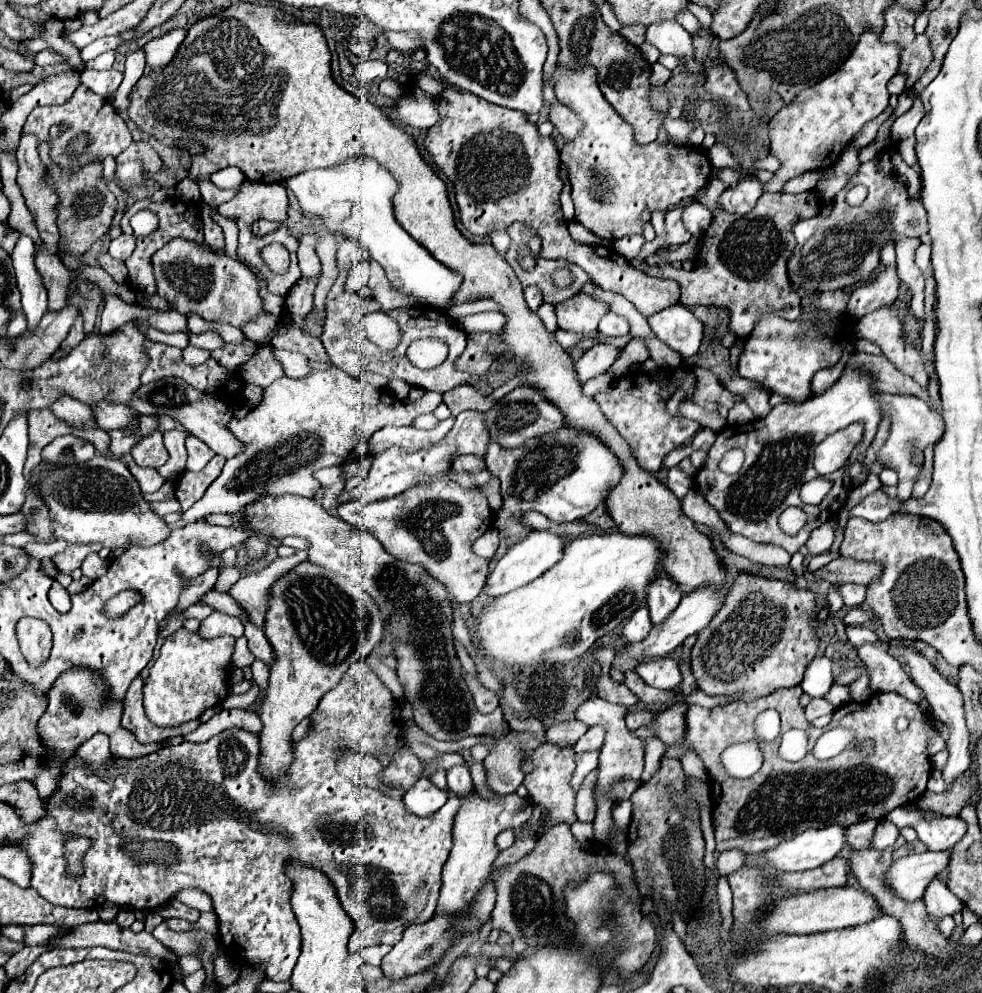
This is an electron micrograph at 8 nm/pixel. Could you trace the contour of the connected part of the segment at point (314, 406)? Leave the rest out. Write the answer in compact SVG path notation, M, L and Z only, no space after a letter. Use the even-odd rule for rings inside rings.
M335 366L327 372L313 372L311 376L303 380L294 380L284 376L277 379L265 392L263 400L255 408L253 414L247 414L245 418L231 418L229 430L231 434L243 444L243 452L235 458L229 458L223 466L223 472L219 478L207 488L203 498L187 512L181 512L181 518L173 524L167 524L167 528L177 530L183 528L195 520L201 520L207 514L235 514L243 506L253 504L253 500L259 500L259 496L283 496L283 494L297 494L305 498L313 498L319 490L319 482L313 478L313 472L329 466L339 466L347 460L351 460L353 452L363 444L369 442L373 432L377 432L383 426L411 426L413 420L421 414L433 412L443 402L443 394L439 392L425 392L419 400L397 400L389 396L389 404L383 402L381 392L375 386L361 384L359 380L351 378L347 372L337 370Z

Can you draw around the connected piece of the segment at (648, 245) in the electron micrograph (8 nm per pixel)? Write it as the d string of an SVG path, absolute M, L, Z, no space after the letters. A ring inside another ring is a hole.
M683 206L679 208L673 208L665 214L665 236L663 238L655 238L653 242L645 242L641 246L641 252L639 252L639 260L645 260L649 254L657 252L659 248L671 248L671 246L681 246L685 242L691 240L691 234L687 228L683 228L683 222L681 222L681 214L683 214Z

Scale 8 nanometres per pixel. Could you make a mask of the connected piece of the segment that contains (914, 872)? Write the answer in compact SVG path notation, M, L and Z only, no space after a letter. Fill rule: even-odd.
M921 852L893 860L885 872L885 882L903 900L913 902L923 896L931 876L939 876L949 864L951 852Z

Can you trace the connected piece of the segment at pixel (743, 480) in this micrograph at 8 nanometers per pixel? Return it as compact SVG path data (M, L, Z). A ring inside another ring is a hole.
M845 368L845 372L843 372L843 376L827 390L827 392L823 392L823 394L819 394L819 396L811 396L805 404L799 404L799 406L791 406L791 404L779 404L779 406L775 406L773 410L771 410L771 414L767 416L767 418L761 418L761 420L753 420L753 422L749 422L749 424L745 424L745 426L727 426L727 428L723 428L719 434L717 434L717 440L715 440L715 444L713 444L713 448L709 450L709 458L707 458L707 462L705 462L705 466L703 466L703 470L701 470L701 474L705 474L705 480L699 480L697 478L697 490L699 490L699 486L703 486L703 496L705 496L705 500L719 512L719 516L721 516L721 520L727 524L727 528L729 528L729 532L733 532L733 534L741 534L741 536L747 536L747 538L751 538L751 540L755 540L755 542L763 542L763 544L775 544L775 546L781 546L781 548L785 548L789 554L795 554L805 542L807 542L807 538L809 538L809 534L815 530L815 528L819 528L823 522L827 522L829 518L833 518L833 514L837 514L843 506L845 506L845 502L847 502L847 496L849 496L849 492L851 492L851 486L849 486L849 476L847 476L847 470L845 470L845 484L843 484L843 496L827 496L825 498L825 502L821 502L821 504L817 504L817 506L809 506L809 504L805 504L803 500L801 500L801 496L799 496L799 490L801 490L801 486L805 484L805 482L809 482L809 480L813 480L813 478L817 478L819 474L815 472L815 468L813 468L813 450L815 450L815 446L823 440L823 438L827 438L829 434L833 434L833 432L837 432L837 430L841 430L841 428L847 428L849 424L853 424L853 422L863 422L865 424L865 432L863 432L863 438L861 438L861 442L857 444L857 448L869 448L869 444L871 444L871 440L875 438L875 432L877 432L877 426L879 426L879 422L881 422L881 416L879 416L879 402L875 400L875 394L877 394L877 390L875 390L875 386L873 386L873 378L865 372L865 370L853 370L853 368ZM731 448L741 448L743 452L745 452L745 464L743 464L743 468L737 472L737 474L733 474L733 476L727 476L727 474L723 474L721 470L719 470L719 460L721 460L721 456L727 452L727 450L731 450ZM789 506L799 506L803 512L807 512L809 514L809 520L807 520L807 538L793 538L793 536L787 536L785 532L781 532L781 528L777 526L777 518L781 516L781 512L785 510L785 508L789 508Z

